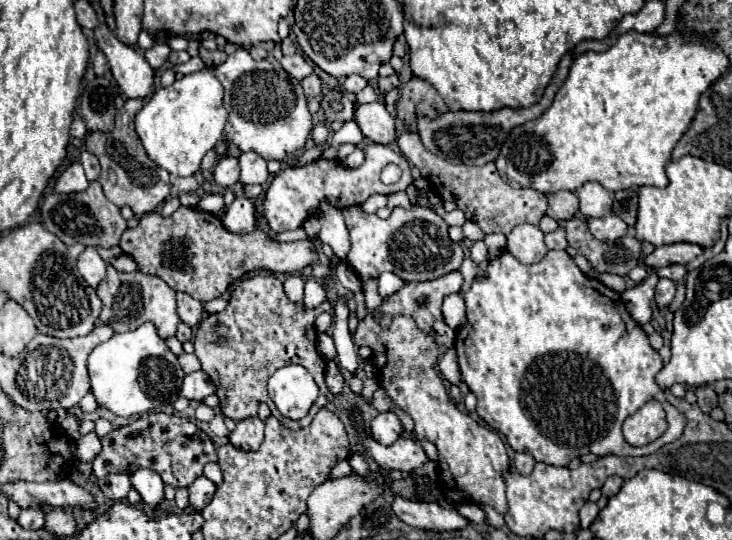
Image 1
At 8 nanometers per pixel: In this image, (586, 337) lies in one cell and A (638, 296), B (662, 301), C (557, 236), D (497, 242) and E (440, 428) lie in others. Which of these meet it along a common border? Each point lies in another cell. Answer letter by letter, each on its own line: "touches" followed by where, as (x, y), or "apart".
A: touches (628, 312)
B: apart
C: touches (557, 249)
D: touches (498, 256)
E: touches (496, 431)

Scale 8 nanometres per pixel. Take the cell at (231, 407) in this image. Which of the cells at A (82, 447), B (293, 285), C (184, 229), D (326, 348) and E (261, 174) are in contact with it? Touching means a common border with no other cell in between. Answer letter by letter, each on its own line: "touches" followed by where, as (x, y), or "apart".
A: apart
B: touches (287, 295)
C: touches (259, 272)
D: touches (318, 350)
E: apart

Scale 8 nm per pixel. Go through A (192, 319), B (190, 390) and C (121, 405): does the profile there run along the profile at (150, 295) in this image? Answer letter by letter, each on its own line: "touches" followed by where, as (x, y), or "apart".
A: touches (176, 308)
B: apart
C: touches (142, 324)

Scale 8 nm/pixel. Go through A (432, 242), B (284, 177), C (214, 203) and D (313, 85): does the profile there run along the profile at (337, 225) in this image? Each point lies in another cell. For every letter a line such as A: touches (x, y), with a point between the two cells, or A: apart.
A: touches (348, 234)
B: touches (329, 202)
C: apart
D: apart

